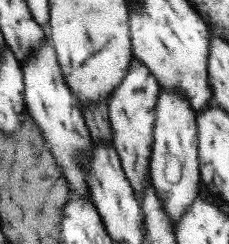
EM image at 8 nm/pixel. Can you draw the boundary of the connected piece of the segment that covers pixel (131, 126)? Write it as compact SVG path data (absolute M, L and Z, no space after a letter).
M133 57L123 84L115 89L115 93L107 102L113 126L114 145L121 157L127 179L135 187L137 198L145 195L145 181L147 177L151 177L151 157L155 144L155 121L157 120L154 110L159 102L159 93L161 93L159 79L142 60Z

